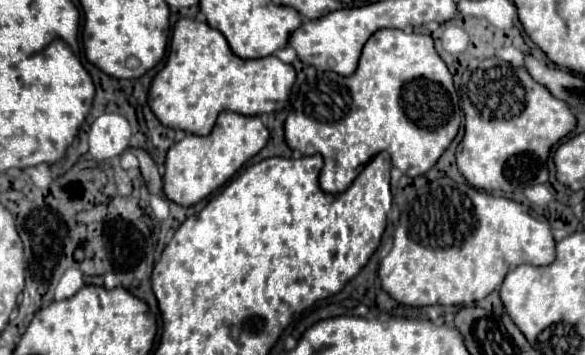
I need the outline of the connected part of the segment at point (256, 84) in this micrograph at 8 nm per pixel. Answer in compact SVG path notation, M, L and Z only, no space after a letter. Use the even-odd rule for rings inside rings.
M180 18L174 24L166 64L150 84L148 106L164 126L208 136L218 114L224 110L246 116L282 110L290 98L294 80L294 68L276 56L258 60L238 58L220 30L208 26L206 22Z

